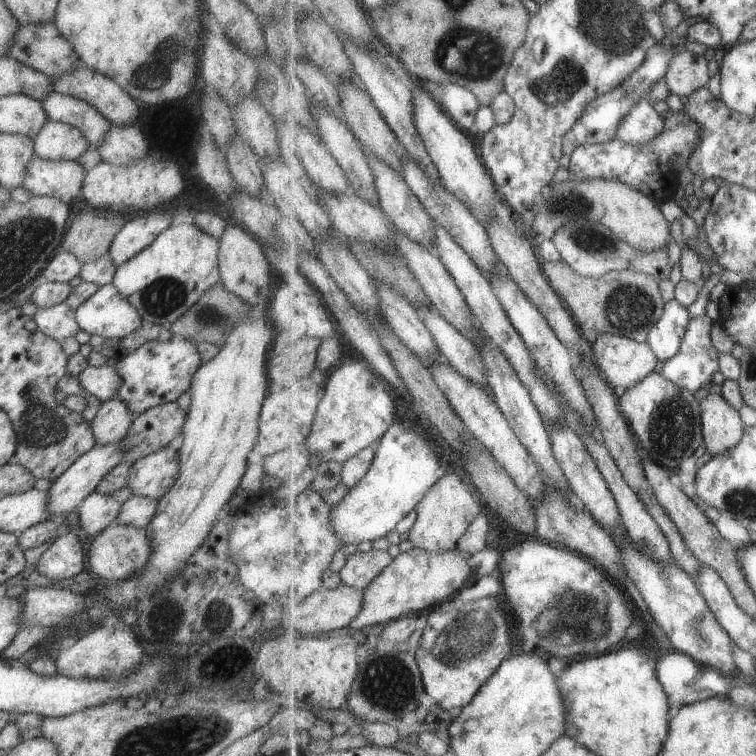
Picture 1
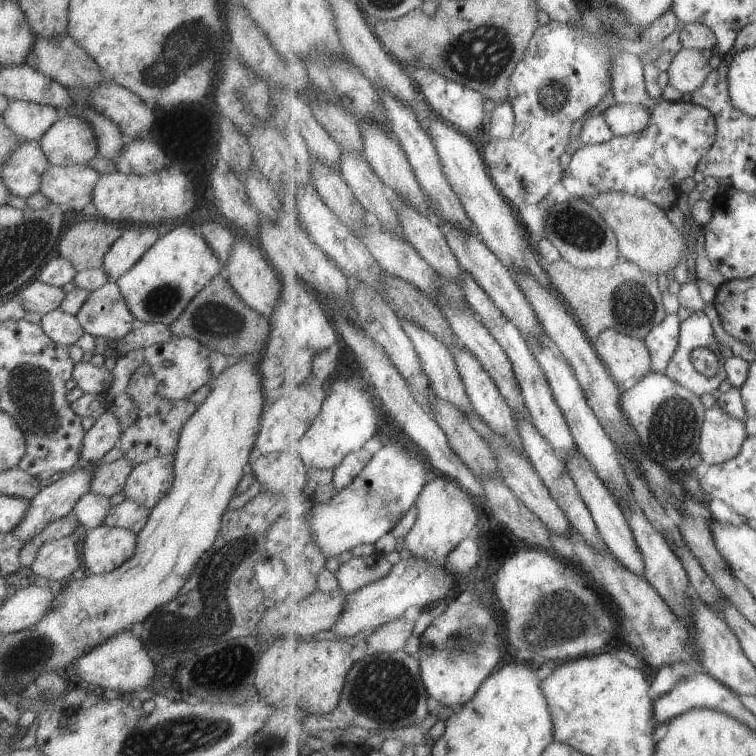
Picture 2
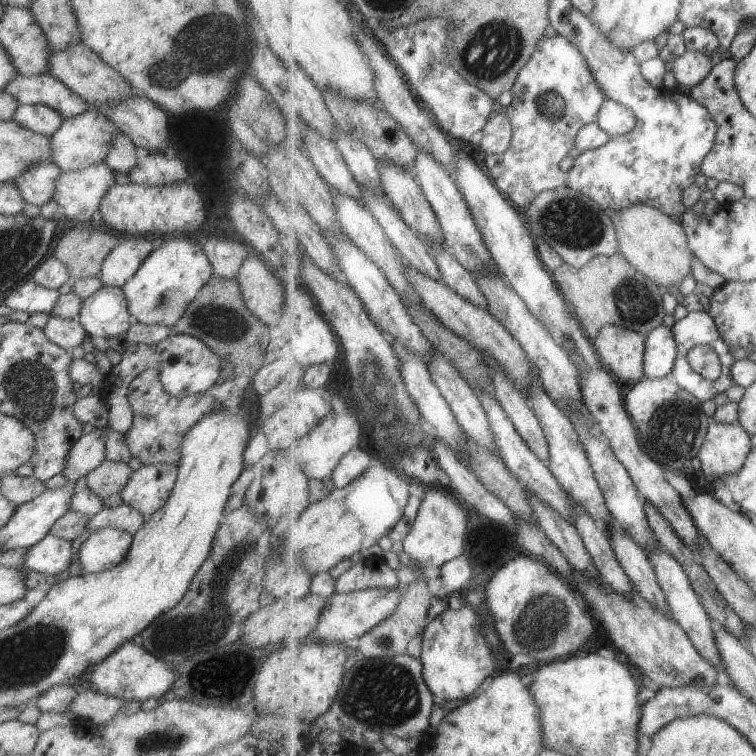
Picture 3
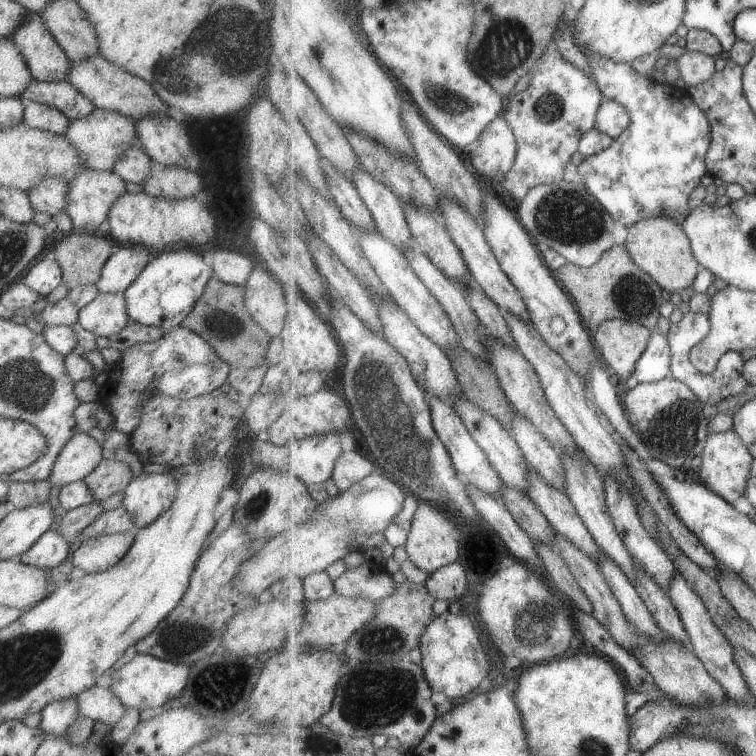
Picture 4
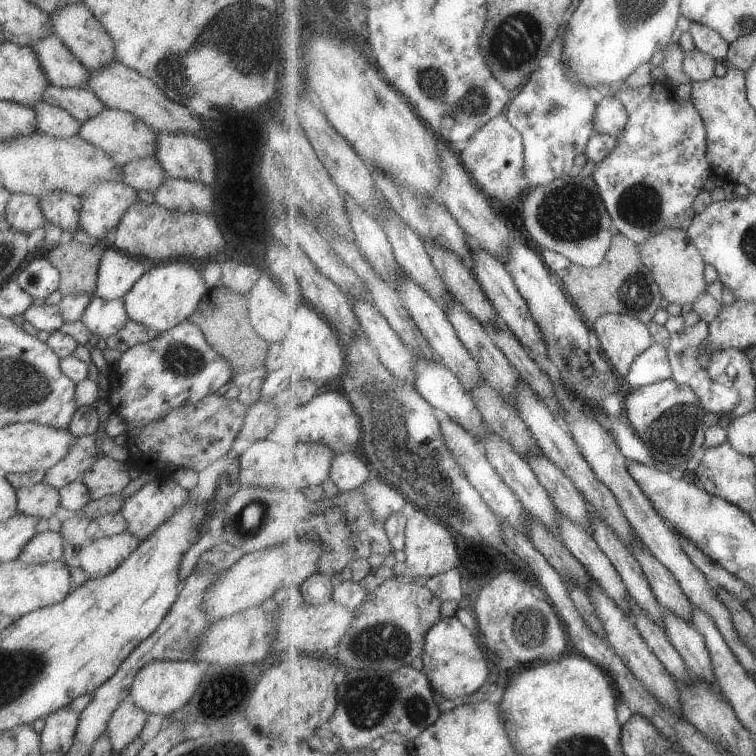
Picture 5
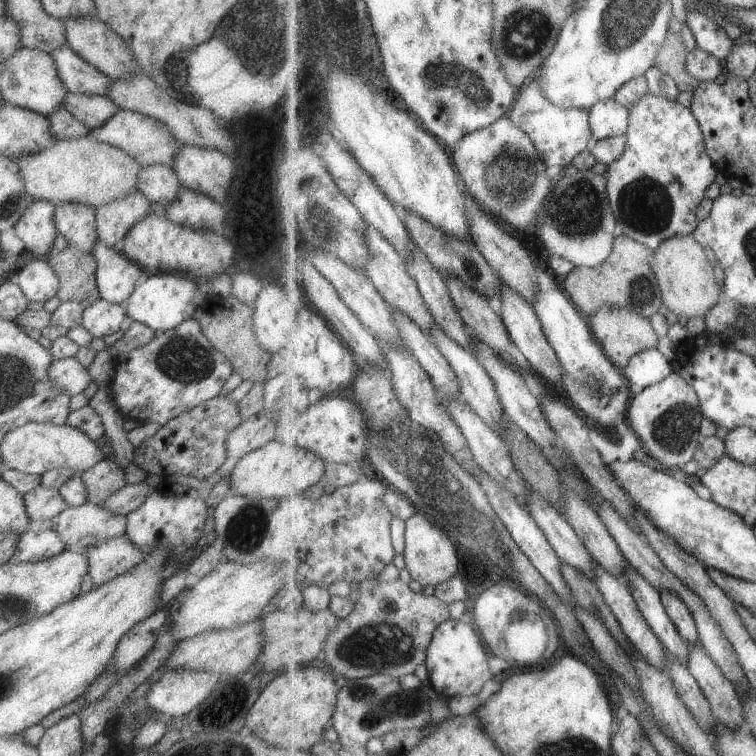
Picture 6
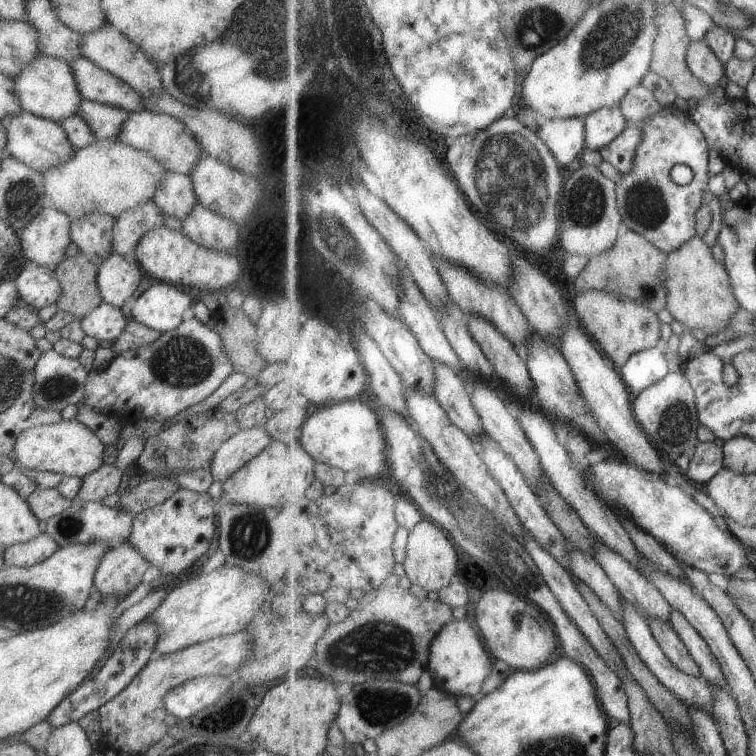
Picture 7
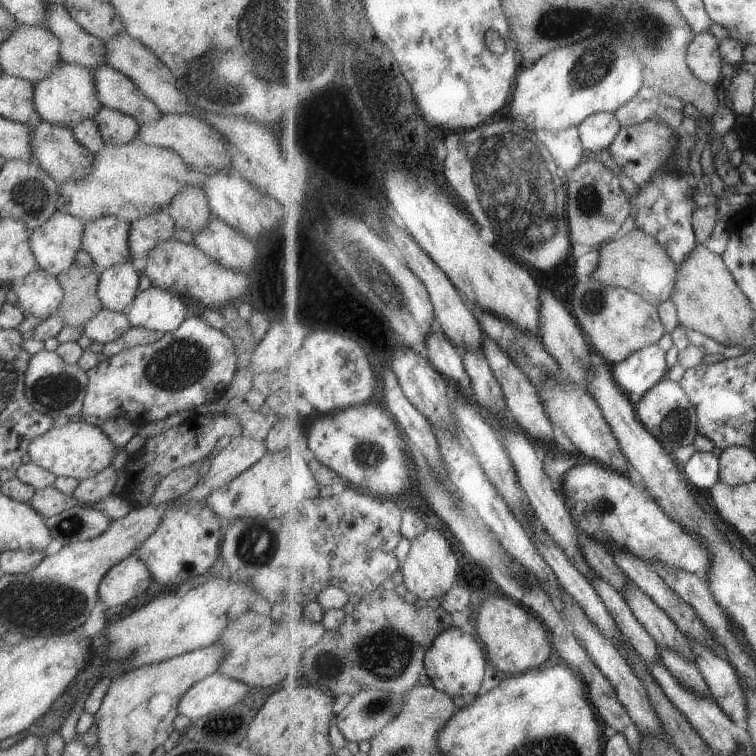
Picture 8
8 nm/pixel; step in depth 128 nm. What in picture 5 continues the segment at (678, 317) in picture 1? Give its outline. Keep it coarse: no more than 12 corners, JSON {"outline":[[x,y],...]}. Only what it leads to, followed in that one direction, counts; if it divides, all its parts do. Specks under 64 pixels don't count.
{"outline":[[653,343],[624,378],[634,389],[668,379],[668,350]]}

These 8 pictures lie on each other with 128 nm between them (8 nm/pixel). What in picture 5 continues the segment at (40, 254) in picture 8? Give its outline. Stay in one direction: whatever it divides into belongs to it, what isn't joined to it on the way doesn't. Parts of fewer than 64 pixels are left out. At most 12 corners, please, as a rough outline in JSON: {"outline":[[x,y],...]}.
{"outline":[[11,193],[4,219],[28,235],[45,226],[38,198]]}

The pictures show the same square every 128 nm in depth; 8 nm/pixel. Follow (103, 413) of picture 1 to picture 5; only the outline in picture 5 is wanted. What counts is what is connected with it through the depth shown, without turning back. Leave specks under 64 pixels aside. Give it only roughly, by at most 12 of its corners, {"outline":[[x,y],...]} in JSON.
{"outline":[[94,435],[74,438],[44,472],[58,489],[79,480],[97,458]]}

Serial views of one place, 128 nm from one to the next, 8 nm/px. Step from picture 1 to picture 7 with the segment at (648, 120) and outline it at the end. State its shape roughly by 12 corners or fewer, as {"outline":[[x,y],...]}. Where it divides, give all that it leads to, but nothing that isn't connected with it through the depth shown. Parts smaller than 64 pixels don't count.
{"outline":[[620,106],[587,117],[587,148],[601,151],[630,123]]}

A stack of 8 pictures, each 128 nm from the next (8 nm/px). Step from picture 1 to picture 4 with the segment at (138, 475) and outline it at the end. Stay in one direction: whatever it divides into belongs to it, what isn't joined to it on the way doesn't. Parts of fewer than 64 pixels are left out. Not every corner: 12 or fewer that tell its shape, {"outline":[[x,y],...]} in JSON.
{"outline":[[173,472],[141,473],[125,486],[122,507],[135,530],[171,506]]}

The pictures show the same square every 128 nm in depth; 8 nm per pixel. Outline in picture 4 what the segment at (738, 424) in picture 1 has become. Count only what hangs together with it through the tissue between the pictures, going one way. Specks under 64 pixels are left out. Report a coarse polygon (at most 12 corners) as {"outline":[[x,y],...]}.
{"outline":[[731,430],[708,435],[699,475],[732,505],[754,464]]}

